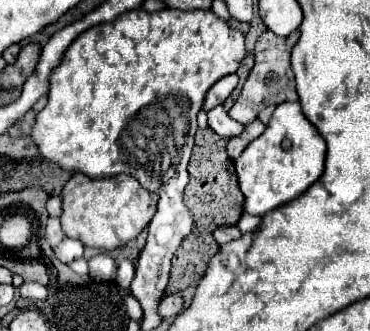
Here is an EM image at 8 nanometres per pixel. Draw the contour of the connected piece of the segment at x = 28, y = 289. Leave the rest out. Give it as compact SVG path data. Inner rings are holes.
M23 282L19 286L19 294L23 298L31 298L31 300L45 300L47 298L47 288L39 282Z

